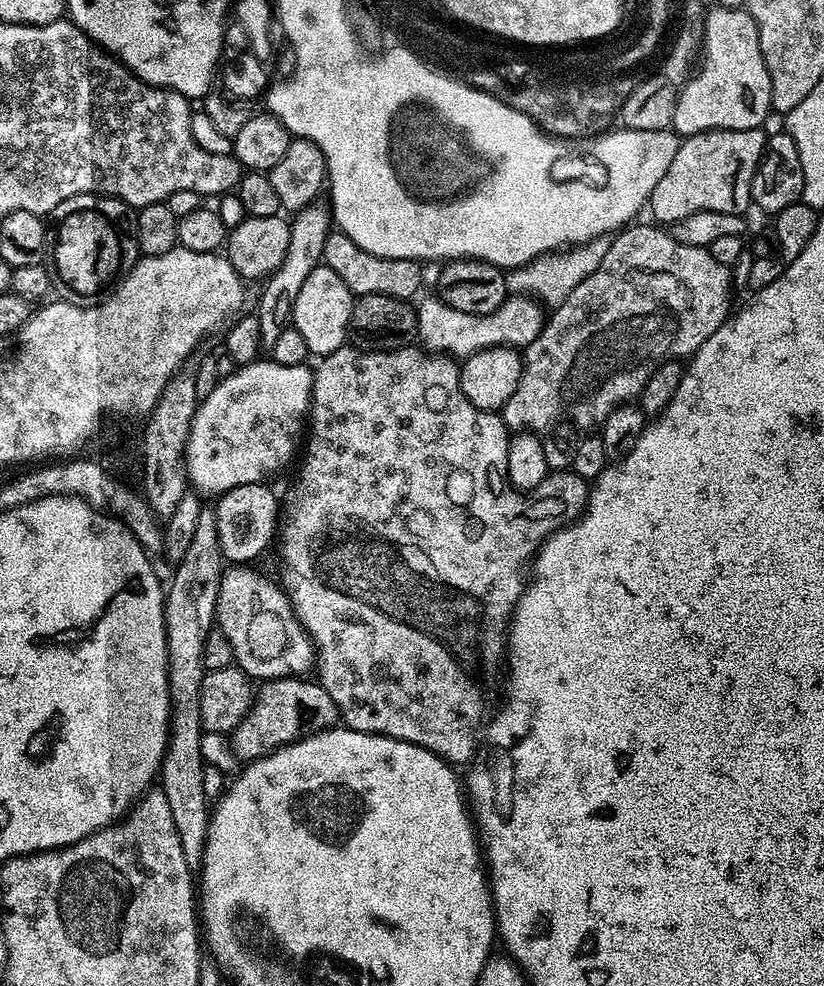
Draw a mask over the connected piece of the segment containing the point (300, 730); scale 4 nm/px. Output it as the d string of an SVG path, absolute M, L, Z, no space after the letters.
M287 676L281 680L266 680L259 685L252 701L252 709L244 715L242 722L231 729L230 743L237 761L260 760L295 740L313 736L315 732L327 732L338 720L338 709L334 698L312 678Z

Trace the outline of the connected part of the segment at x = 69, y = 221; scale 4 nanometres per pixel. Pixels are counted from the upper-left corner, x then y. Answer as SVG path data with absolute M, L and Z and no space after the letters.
M83 192L80 196L71 196L58 202L58 206L54 206L54 210L50 213L50 220L54 225L54 239L51 241L50 255L46 263L52 279L52 292L60 295L57 297L63 303L73 304L79 308L93 308L96 304L104 303L110 295L109 289L106 290L104 287L131 272L136 261L142 256L136 241L133 209L124 201L117 200L115 196Z

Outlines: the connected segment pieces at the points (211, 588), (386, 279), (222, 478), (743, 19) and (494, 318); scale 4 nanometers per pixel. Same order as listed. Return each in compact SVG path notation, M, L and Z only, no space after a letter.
M201 507L194 538L186 549L186 558L175 565L172 581L167 581L164 598L164 625L166 626L166 650L168 651L168 751L158 774L160 790L166 794L170 814L173 815L183 858L190 870L201 867L204 859L205 838L211 819L210 804L206 802L204 782L205 760L201 756L201 736L206 729L200 719L200 691L204 681L204 647L216 619L216 595L220 589L220 577L224 575L226 561L216 529L216 509Z
M333 230L329 232L322 257L323 267L334 270L342 282L351 290L353 297L366 294L386 294L390 298L411 301L412 295L424 284L424 272L421 261L406 258L378 258L362 246L358 246L345 232Z
M262 358L254 363L241 365L230 375L223 377L211 394L199 403L183 453L187 481L197 493L221 496L240 485L261 483L289 462L311 407L314 374L307 368L304 364L282 366L281 363Z
M713 7L703 17L704 37L708 57L704 60L704 69L698 71L679 89L672 128L681 137L693 136L699 132L709 132L711 128L722 130L750 130L761 127L764 119L772 112L772 95L770 94L770 74L762 58L762 46L758 26L754 18L743 7Z
M512 294L505 298L498 310L490 314L467 316L462 310L454 310L443 300L433 298L422 301L416 308L416 335L427 351L447 354L453 358L467 358L483 348L507 346L523 350L544 329L546 312L543 310L545 311L533 297Z

